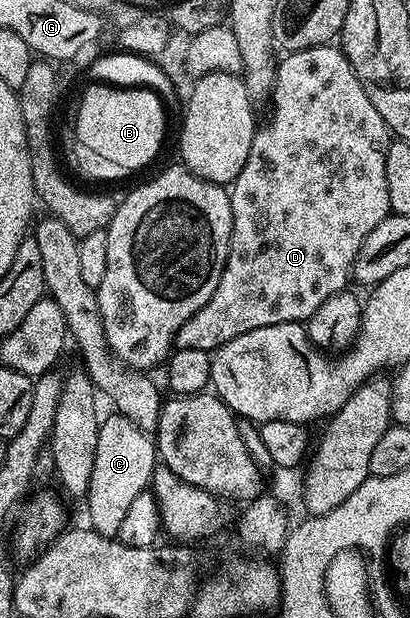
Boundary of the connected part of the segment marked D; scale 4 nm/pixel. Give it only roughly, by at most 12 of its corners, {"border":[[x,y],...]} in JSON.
{"border":[[335,44],[278,59],[230,183],[214,352],[306,323],[392,213],[391,129]]}

